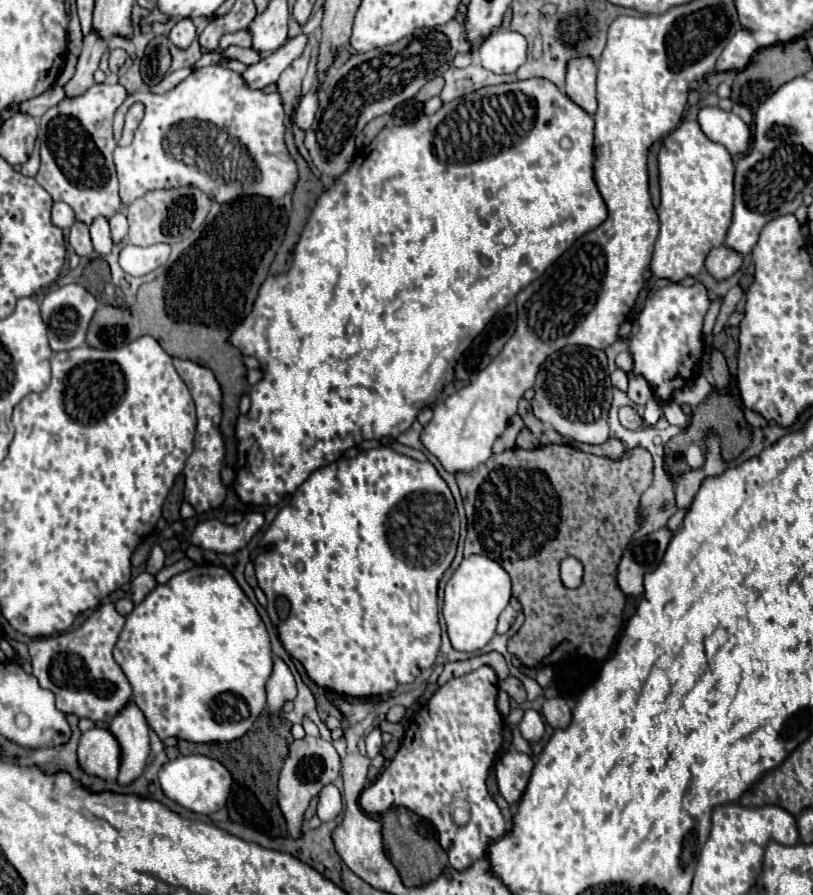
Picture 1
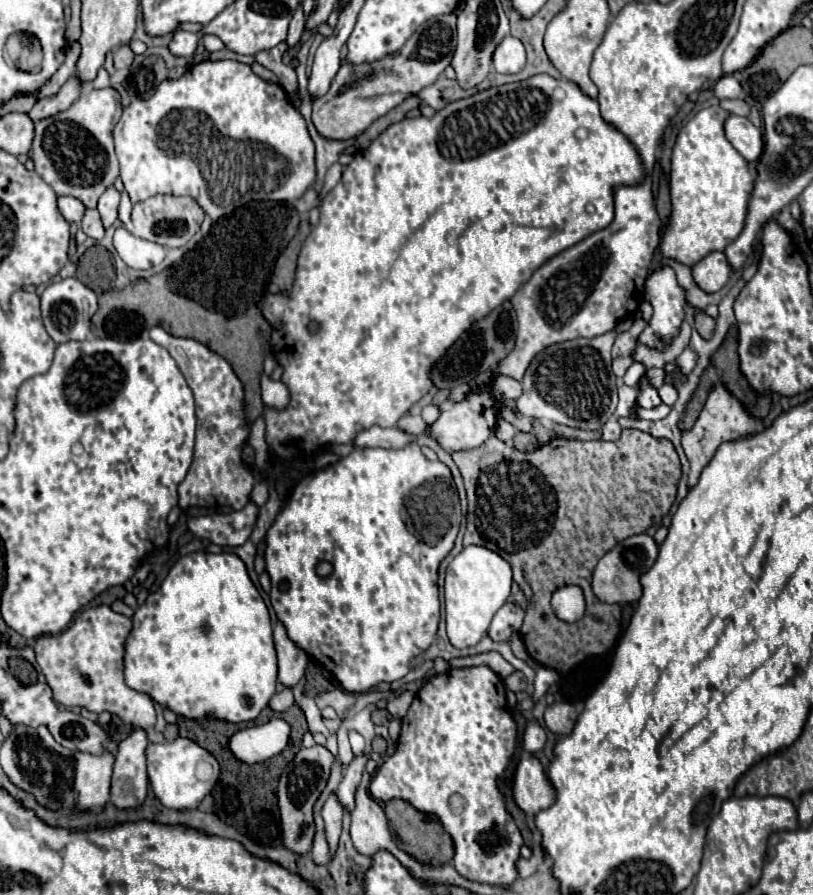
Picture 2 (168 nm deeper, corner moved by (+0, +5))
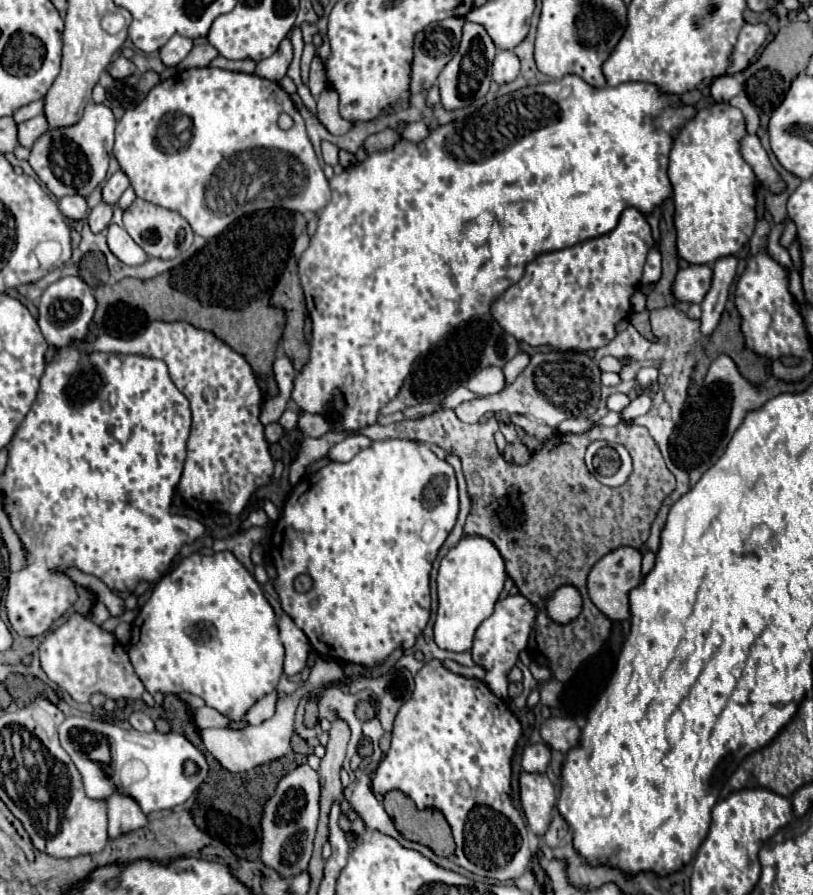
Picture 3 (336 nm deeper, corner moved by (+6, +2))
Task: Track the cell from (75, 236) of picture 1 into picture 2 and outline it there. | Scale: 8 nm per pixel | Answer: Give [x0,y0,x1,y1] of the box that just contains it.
[81,209,105,241]

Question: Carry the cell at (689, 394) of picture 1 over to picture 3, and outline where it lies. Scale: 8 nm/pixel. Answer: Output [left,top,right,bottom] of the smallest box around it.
[623,394,653,420]

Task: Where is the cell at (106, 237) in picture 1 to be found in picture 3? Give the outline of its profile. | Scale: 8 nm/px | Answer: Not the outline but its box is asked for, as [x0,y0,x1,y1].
[101,172,129,204]

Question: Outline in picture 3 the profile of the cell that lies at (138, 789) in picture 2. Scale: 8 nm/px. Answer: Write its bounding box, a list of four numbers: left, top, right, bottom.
[107,790,147,838]

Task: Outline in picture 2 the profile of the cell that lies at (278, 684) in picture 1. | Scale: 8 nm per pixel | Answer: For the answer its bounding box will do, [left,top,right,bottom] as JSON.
[273,621,309,687]

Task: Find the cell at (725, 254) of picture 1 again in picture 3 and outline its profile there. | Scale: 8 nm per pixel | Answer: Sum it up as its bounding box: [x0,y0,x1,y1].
[673,264,713,302]

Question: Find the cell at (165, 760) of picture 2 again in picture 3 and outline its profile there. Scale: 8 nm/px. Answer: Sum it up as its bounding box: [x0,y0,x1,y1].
[59,716,209,814]

